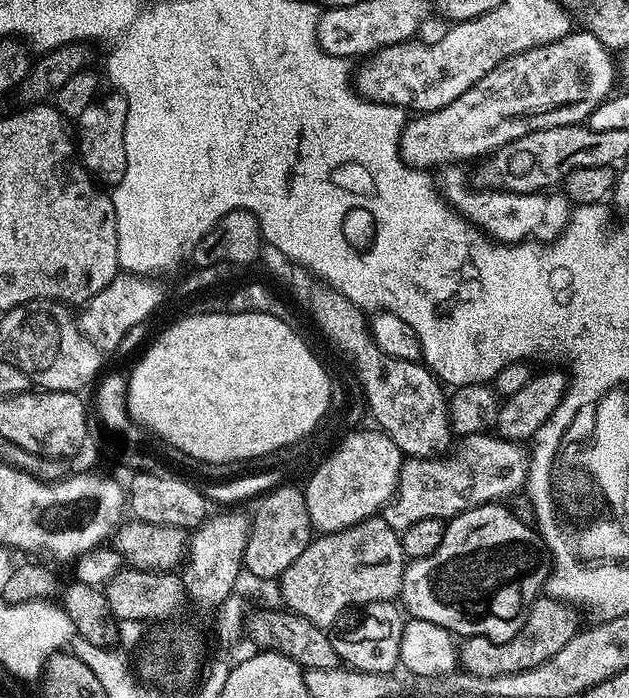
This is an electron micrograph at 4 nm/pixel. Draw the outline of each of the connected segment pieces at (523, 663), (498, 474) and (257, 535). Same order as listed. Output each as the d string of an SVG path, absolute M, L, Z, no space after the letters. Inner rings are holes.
M541 594L529 608L522 630L518 630L518 634L506 643L499 644L485 636L467 637L458 648L459 667L475 676L498 676L530 670L554 658L554 654L558 654L558 650L562 650L562 646L566 646L578 631L576 616L570 609L567 603Z
M487 431L471 433L469 436L459 437L460 445L456 453L439 454L433 456L414 456L403 461L400 476L397 479L396 494L384 505L381 516L395 532L401 534L407 528L424 518L445 519L456 516L459 512L465 512L471 508L477 508L483 504L503 501L503 496L512 496L516 491L525 487L528 479L529 453L523 452L521 445L515 440L501 440L495 434Z
M281 486L273 488L270 492L259 497L256 513L250 516L250 531L248 533L248 545L244 552L243 567L258 577L275 581L306 550L306 546L314 539L314 527L311 520L310 510L307 508L307 498L305 493L298 487L288 488Z

